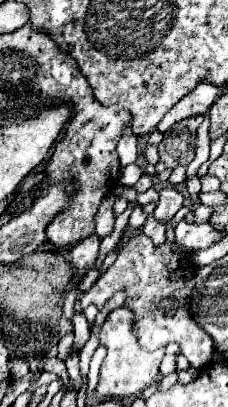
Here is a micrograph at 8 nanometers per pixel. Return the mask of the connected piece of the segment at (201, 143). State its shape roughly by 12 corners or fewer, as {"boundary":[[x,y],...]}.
{"boundary":[[206,117],[196,139],[196,157],[186,167],[186,177],[194,177],[208,161],[210,153]]}

